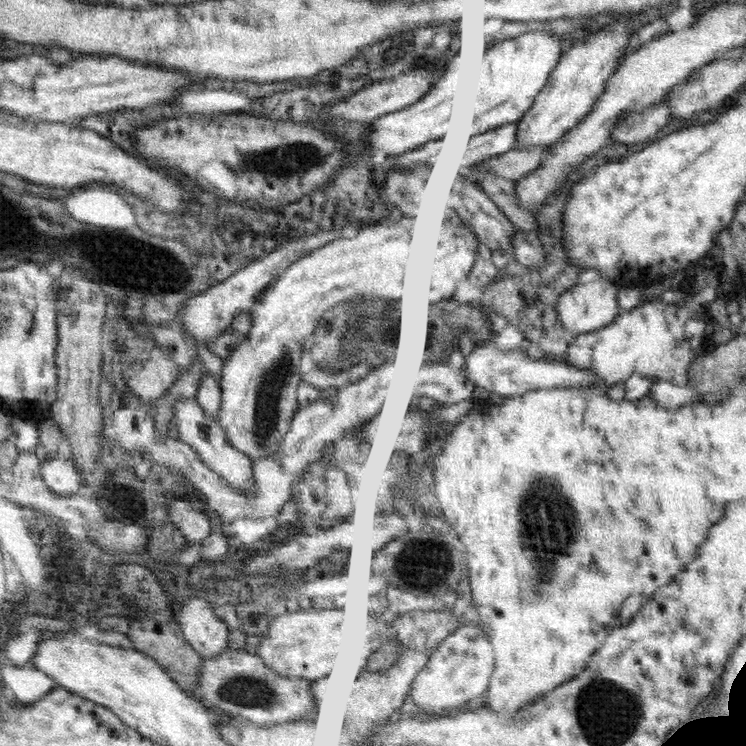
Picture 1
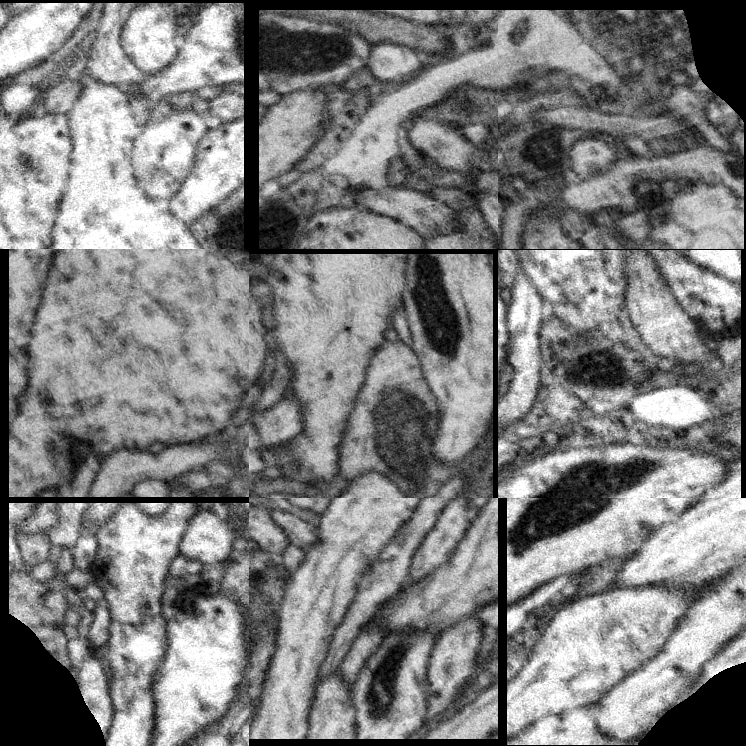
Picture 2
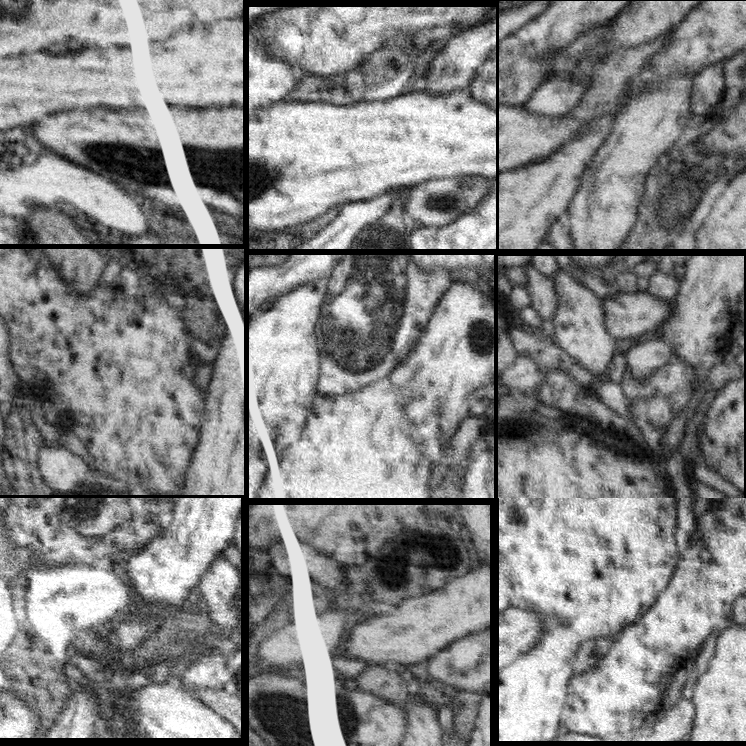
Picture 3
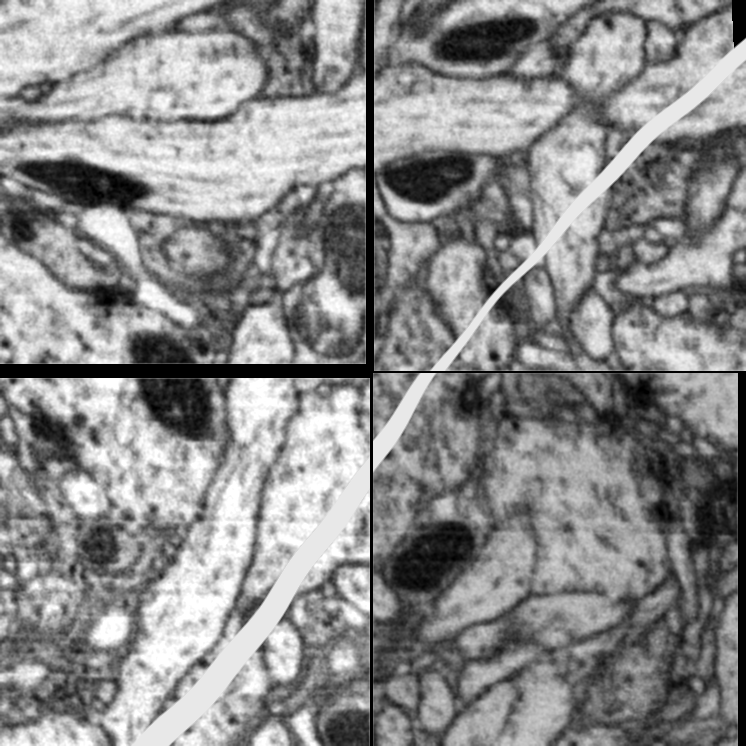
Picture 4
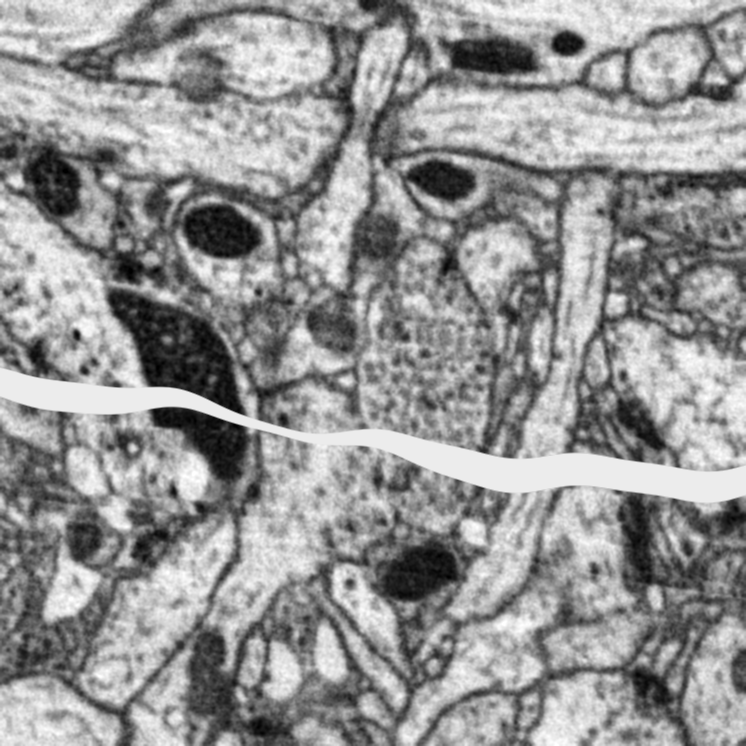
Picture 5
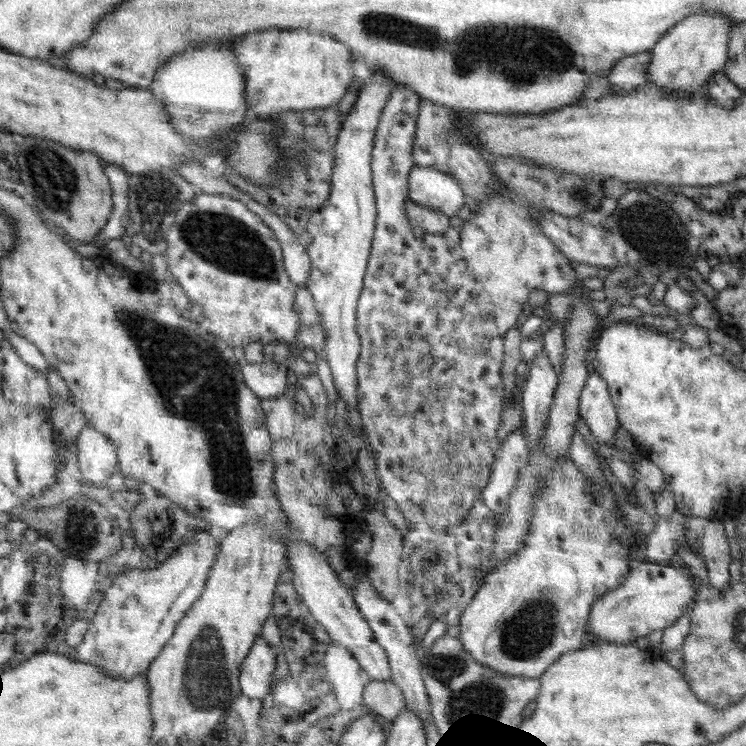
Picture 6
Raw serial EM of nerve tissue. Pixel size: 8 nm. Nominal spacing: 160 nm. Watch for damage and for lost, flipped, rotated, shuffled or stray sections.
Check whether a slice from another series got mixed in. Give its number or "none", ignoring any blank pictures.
none

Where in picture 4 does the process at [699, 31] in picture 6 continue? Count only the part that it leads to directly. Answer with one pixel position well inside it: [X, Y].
[611, 54]

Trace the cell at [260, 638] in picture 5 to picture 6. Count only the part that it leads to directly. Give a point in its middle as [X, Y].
[257, 677]

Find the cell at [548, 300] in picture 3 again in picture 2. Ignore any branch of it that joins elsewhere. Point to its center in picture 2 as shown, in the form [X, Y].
[299, 533]

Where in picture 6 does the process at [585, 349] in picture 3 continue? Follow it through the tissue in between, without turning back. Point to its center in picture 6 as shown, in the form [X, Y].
[596, 406]

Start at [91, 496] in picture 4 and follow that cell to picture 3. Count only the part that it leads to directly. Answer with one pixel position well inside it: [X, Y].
[61, 470]

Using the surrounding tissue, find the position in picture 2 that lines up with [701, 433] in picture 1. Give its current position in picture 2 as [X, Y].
[67, 464]

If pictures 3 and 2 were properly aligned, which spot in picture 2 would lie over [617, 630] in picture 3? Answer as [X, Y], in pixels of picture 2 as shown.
[46, 238]

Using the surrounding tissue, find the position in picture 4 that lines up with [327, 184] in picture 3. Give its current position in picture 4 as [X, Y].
[287, 174]

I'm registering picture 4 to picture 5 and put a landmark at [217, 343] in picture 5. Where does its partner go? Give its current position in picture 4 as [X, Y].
[201, 353]

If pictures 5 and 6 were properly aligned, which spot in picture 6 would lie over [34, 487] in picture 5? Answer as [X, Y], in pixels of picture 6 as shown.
[35, 469]

